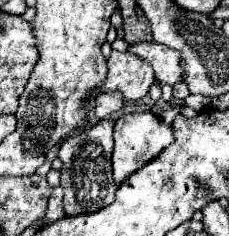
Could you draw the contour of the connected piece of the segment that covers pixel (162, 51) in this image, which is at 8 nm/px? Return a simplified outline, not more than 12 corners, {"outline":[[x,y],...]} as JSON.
{"outline":[[155,42],[129,52],[153,66],[157,82],[183,80],[181,52]]}

